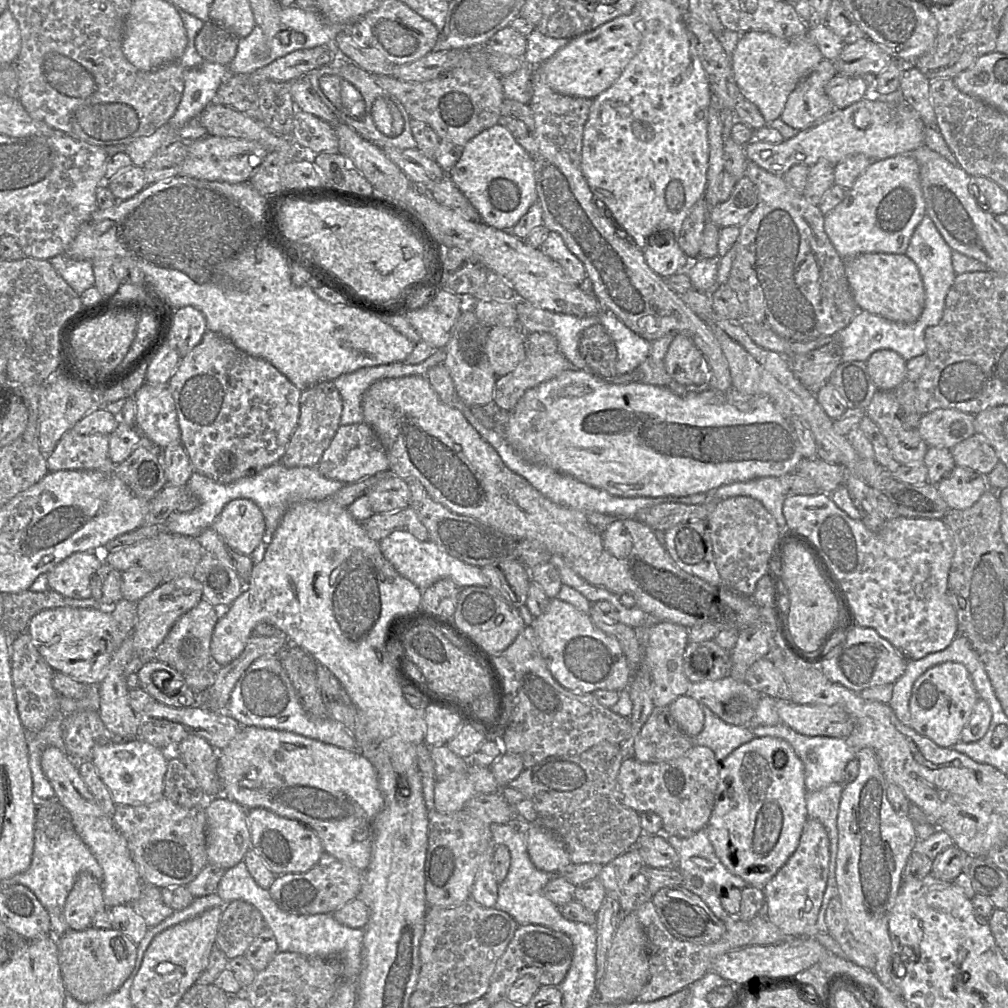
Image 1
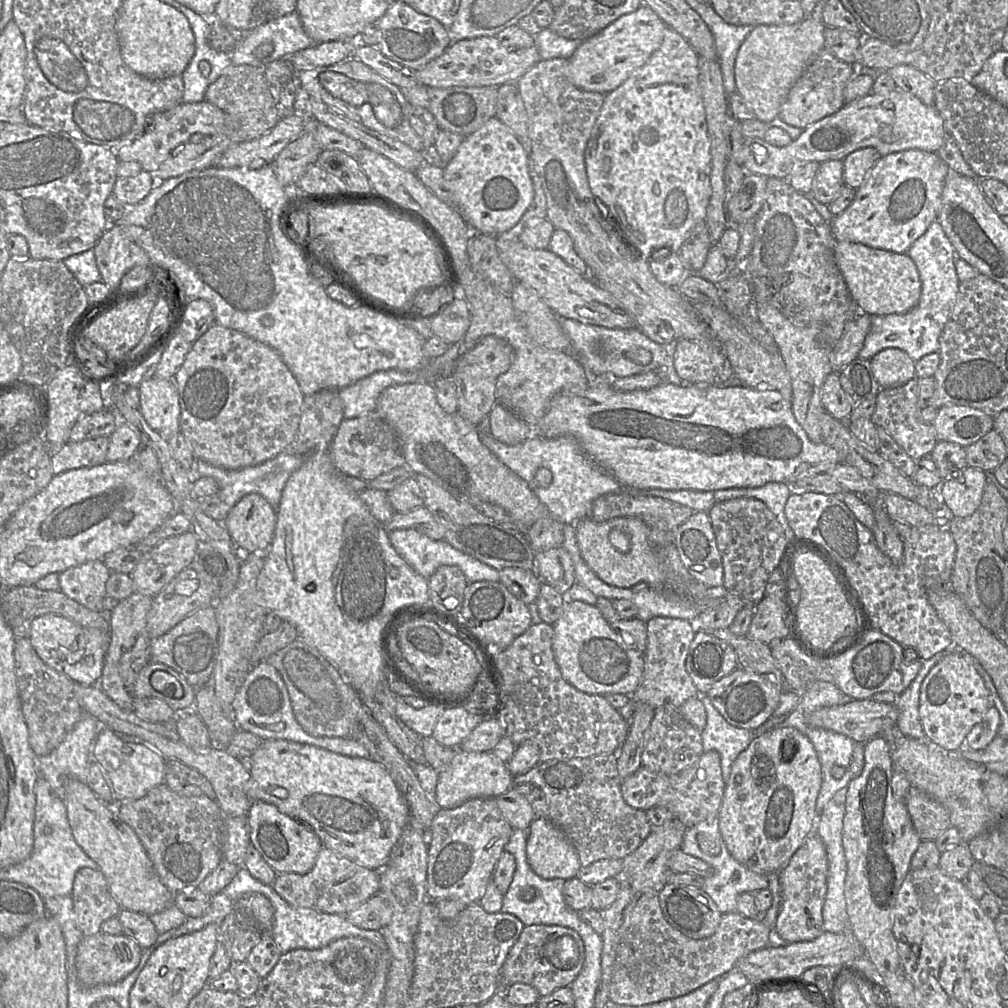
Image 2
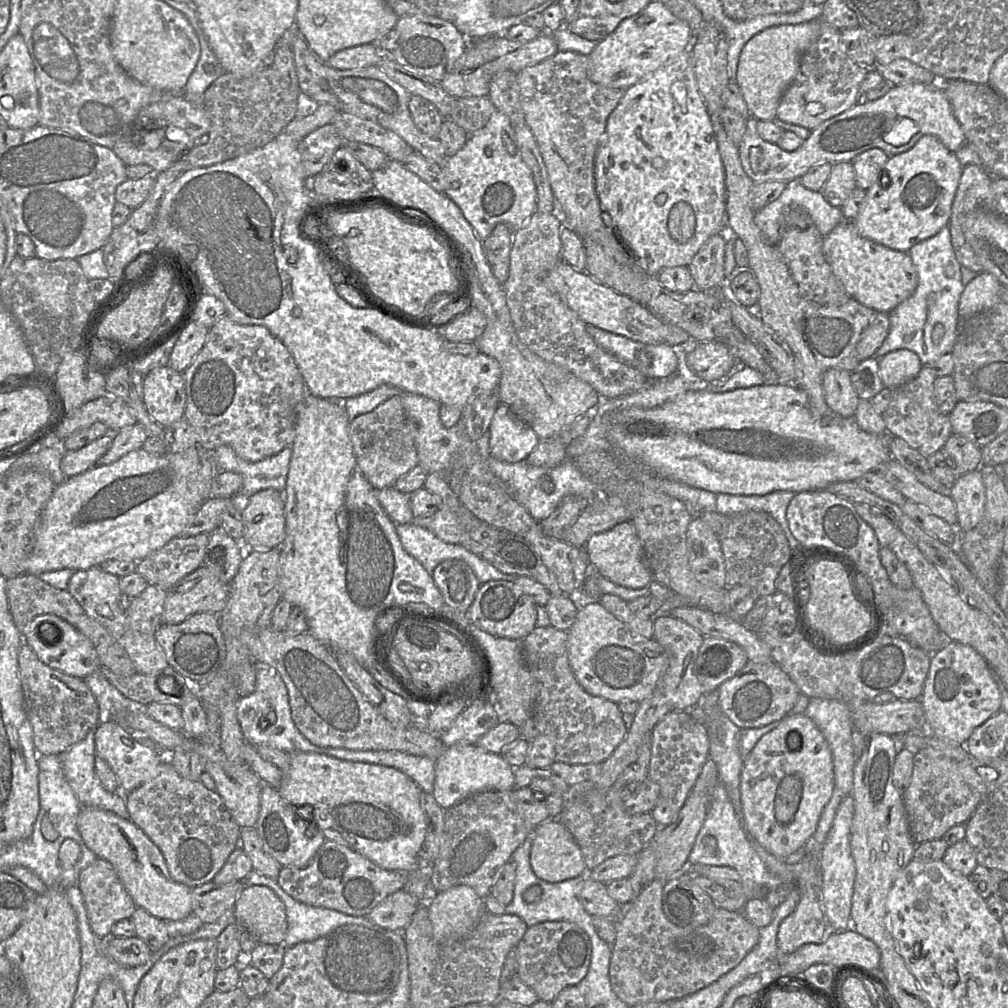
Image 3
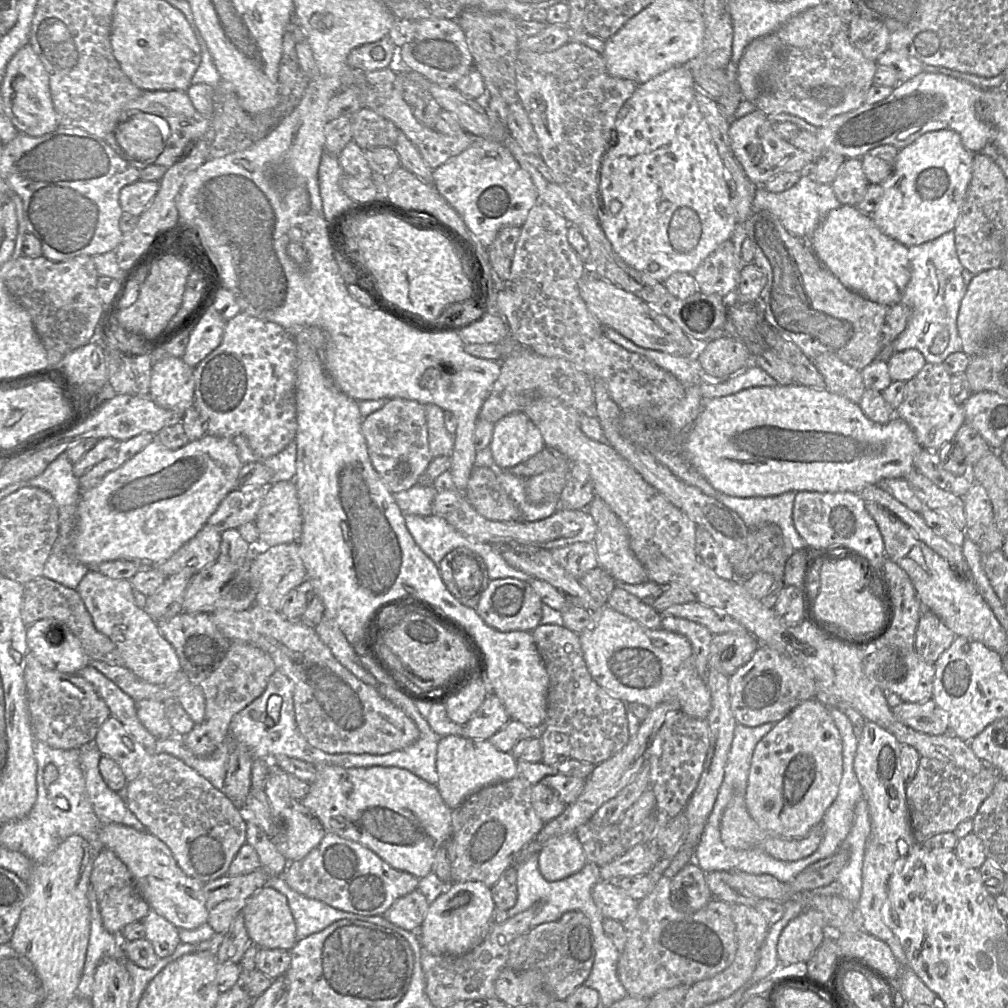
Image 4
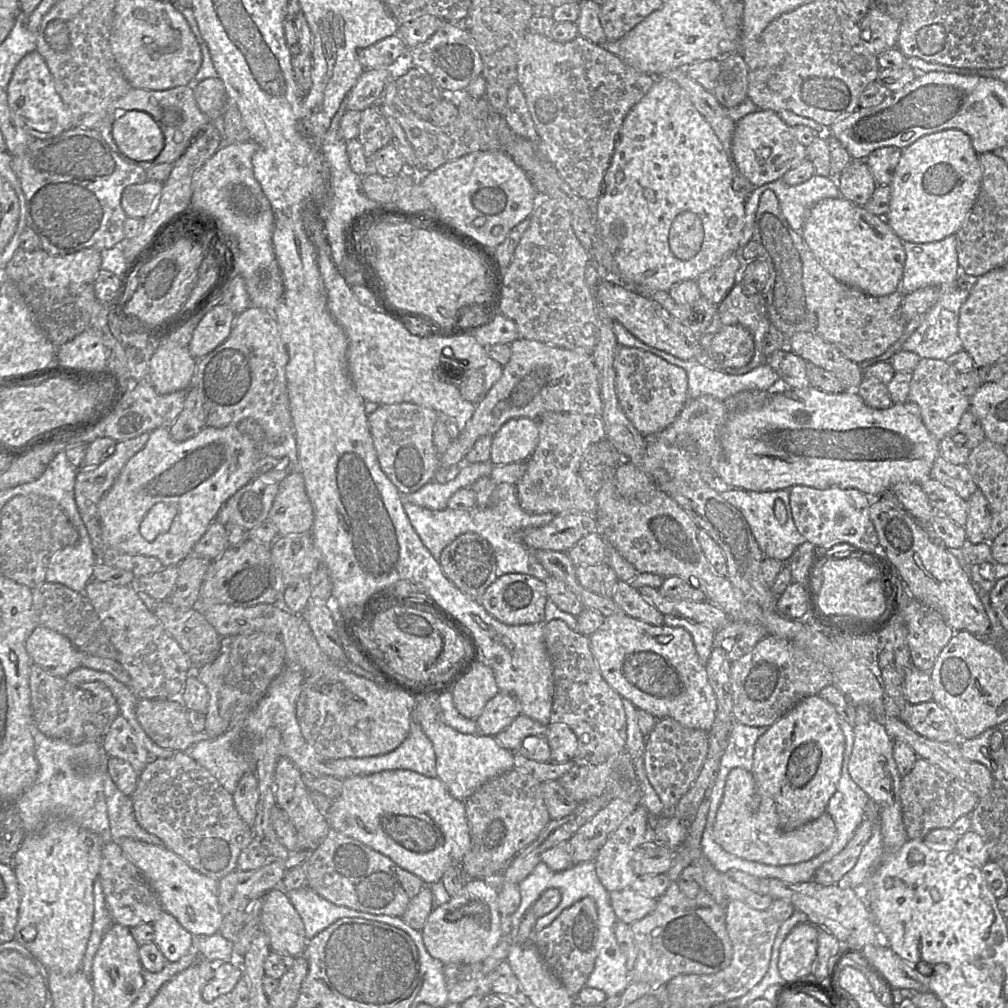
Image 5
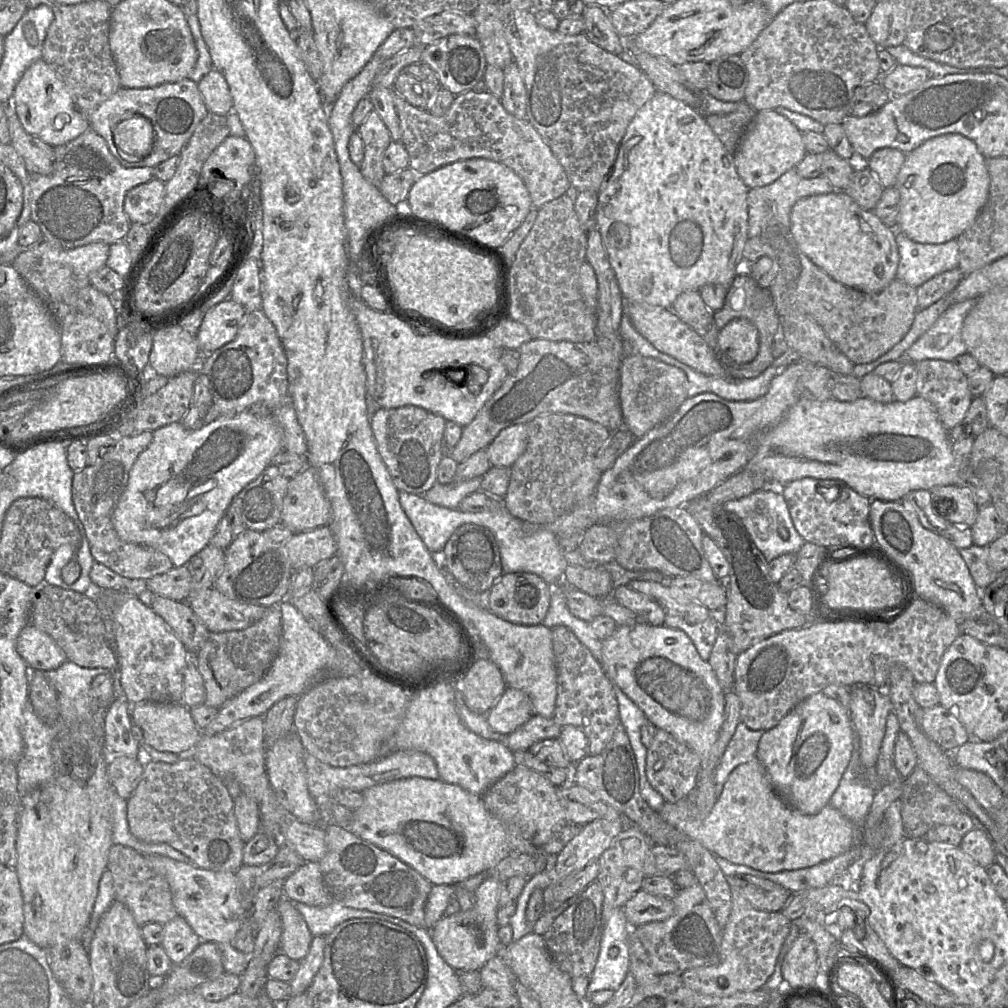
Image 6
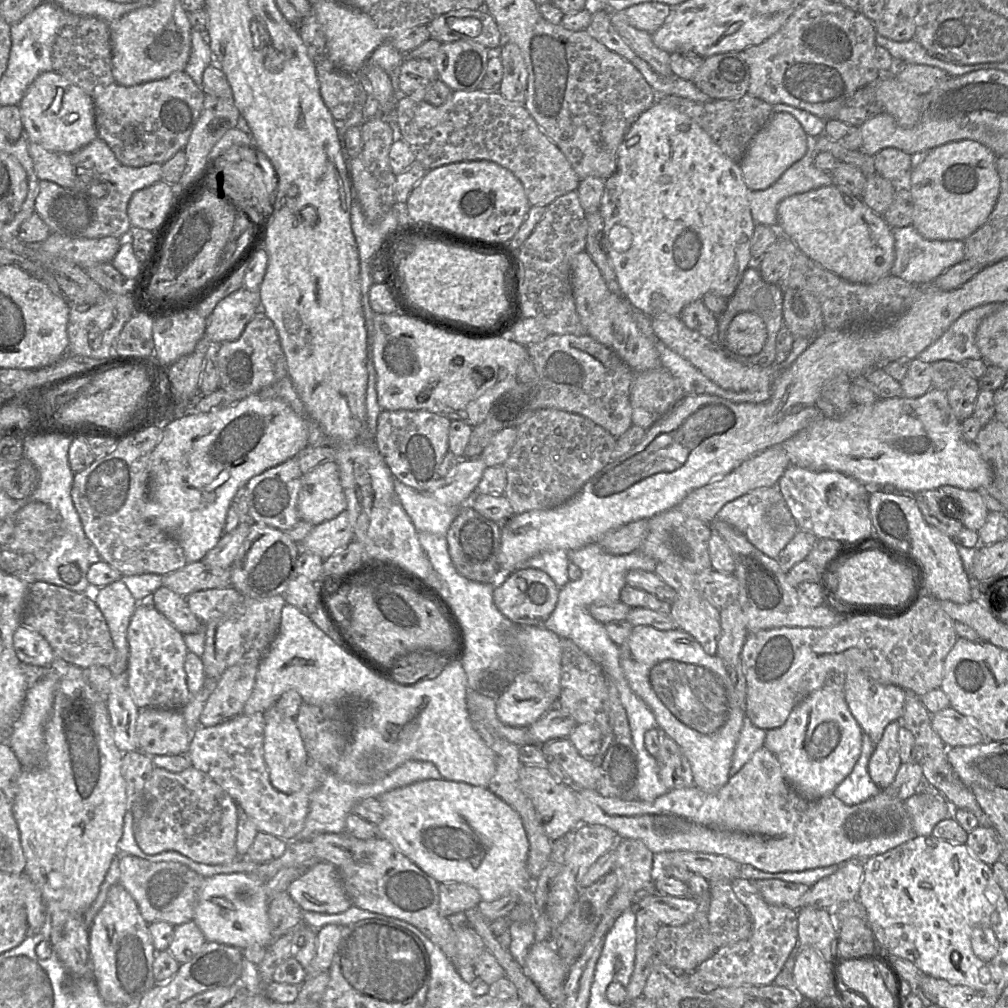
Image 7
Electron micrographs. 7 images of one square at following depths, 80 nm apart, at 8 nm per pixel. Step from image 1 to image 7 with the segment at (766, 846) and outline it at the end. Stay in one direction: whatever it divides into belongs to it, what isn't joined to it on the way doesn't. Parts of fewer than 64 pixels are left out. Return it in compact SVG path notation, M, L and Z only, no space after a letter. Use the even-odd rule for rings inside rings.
M821 687L796 705L784 725L766 731L764 746L777 757L790 786L804 799L814 801L831 794L852 772L861 754L863 735L846 704L844 693Z

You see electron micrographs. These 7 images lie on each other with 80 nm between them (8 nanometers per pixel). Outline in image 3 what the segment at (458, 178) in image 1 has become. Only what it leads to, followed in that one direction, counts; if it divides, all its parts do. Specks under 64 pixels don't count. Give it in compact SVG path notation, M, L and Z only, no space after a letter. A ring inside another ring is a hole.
M495 109L484 127L468 135L467 141L454 155L441 164L445 193L461 209L464 217L484 240L498 224L506 224L511 230L520 229L525 219L536 211L536 185L532 172L524 162L518 147L514 128L509 117Z

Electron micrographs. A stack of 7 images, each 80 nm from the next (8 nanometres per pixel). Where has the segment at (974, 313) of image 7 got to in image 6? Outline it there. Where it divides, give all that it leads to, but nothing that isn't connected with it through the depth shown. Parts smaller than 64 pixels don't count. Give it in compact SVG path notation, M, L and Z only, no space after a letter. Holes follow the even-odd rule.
M969 299L950 305L910 346L905 353L906 358L914 363L927 359L952 362L957 356L967 353L962 327L976 302L977 299Z

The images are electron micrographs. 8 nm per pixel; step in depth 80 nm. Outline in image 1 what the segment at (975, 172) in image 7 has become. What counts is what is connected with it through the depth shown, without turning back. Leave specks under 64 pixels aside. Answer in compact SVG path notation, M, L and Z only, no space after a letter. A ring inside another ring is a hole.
M899 154L871 162L848 189L843 201L825 214L824 230L843 260L862 253L905 254L914 230L925 215L919 165L911 155Z

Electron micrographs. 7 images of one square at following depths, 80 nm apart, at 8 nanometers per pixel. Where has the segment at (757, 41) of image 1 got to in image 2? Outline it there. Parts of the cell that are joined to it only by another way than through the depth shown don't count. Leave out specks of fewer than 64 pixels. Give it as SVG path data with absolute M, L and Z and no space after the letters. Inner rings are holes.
M819 2L809 16L794 24L758 25L747 35L739 47L734 64L736 91L750 104L755 118L758 120L770 123L778 116L791 87L824 48L826 25L822 22L823 6L824 2Z

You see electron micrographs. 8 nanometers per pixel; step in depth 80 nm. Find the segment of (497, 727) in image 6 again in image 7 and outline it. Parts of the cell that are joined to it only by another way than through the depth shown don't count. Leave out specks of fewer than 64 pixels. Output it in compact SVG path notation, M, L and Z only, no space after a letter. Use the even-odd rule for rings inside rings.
M520 671L514 680L496 697L496 714L509 726L528 727L547 713L556 702L526 671Z

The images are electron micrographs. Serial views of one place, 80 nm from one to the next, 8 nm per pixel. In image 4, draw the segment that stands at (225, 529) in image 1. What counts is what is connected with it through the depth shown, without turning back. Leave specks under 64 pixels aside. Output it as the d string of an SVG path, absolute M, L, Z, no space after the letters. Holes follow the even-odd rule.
M293 480L268 487L254 522L263 546L297 542L302 532L302 516Z

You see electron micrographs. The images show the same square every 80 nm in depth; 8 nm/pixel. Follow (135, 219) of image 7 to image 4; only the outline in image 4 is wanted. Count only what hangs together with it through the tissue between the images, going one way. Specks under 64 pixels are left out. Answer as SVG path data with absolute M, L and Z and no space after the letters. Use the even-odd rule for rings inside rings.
M138 180L124 186L119 194L122 211L140 216L150 205L159 189L157 181Z

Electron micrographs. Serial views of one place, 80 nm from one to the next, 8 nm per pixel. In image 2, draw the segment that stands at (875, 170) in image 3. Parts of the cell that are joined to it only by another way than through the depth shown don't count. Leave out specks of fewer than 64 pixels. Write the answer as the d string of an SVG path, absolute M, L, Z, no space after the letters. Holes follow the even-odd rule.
M873 147L861 148L850 153L842 160L845 185L857 189L880 158L880 153Z

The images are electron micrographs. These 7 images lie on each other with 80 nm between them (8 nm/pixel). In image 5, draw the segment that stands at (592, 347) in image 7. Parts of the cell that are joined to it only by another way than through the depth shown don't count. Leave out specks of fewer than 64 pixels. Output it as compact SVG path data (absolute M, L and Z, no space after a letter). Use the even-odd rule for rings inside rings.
M523 338L512 342L510 348L511 357L509 362L503 366L501 377L481 401L466 427L450 443L447 451L439 457L439 465L464 464L464 457L480 437L493 436L507 421L513 418L537 419L544 413L554 412L573 412L589 416L601 416L603 402L600 394L598 371L593 360L593 351L568 350Z

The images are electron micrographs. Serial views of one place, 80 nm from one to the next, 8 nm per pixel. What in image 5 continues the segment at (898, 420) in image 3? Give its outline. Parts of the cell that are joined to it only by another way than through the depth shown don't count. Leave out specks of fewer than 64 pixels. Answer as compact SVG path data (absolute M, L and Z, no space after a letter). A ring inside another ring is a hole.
M921 358L913 370L907 401L919 406L925 427L938 441L957 429L961 417L970 408L970 398L958 389L958 375L946 361L937 359Z

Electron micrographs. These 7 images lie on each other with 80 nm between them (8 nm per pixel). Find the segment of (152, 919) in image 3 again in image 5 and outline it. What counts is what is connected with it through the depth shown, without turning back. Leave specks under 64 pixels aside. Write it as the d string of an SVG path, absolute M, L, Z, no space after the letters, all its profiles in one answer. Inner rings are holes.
M164 911L152 926L153 942L168 962L178 961L192 949L194 936L171 914Z

